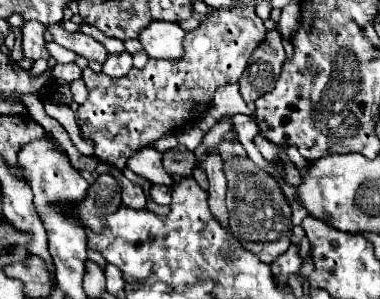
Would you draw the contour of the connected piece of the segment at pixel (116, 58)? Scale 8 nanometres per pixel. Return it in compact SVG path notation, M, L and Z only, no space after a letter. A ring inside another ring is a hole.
M120 53L120 55L108 55L108 59L102 65L102 73L114 79L124 77L132 69L132 55Z

